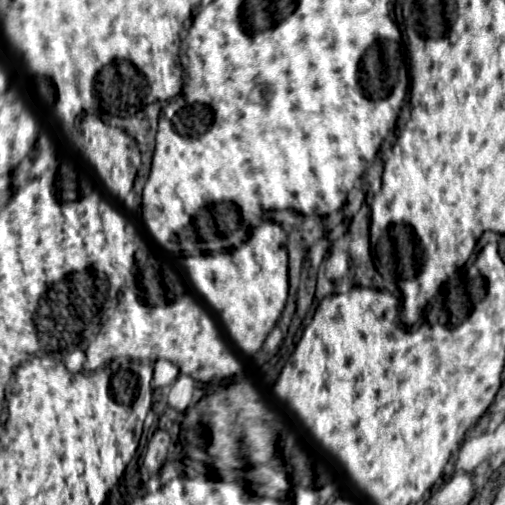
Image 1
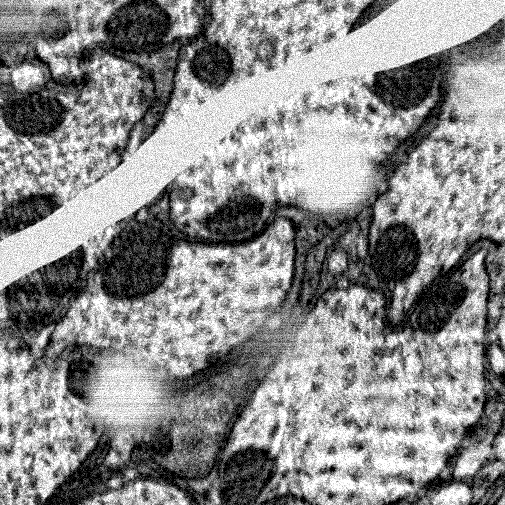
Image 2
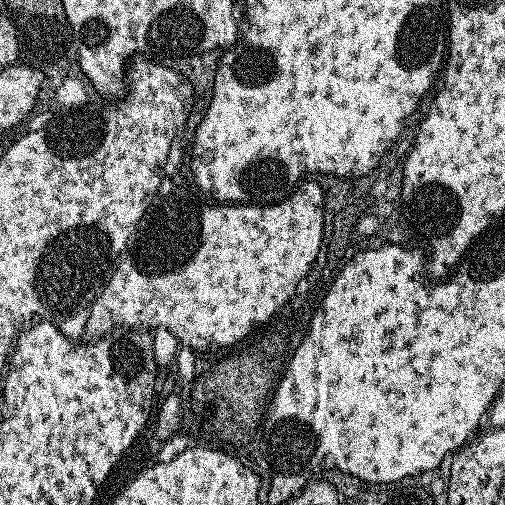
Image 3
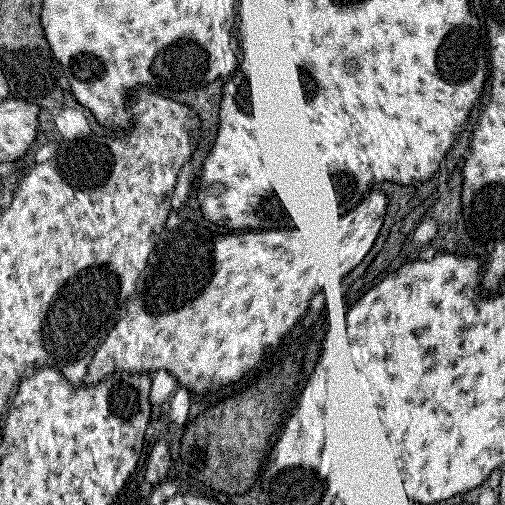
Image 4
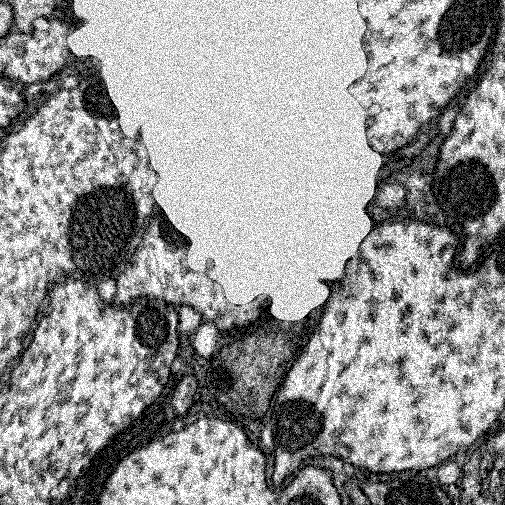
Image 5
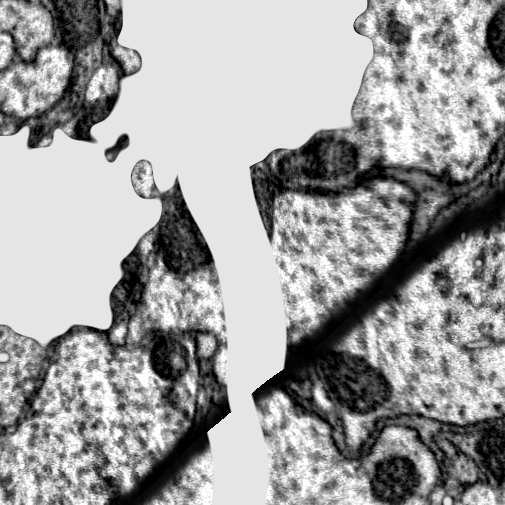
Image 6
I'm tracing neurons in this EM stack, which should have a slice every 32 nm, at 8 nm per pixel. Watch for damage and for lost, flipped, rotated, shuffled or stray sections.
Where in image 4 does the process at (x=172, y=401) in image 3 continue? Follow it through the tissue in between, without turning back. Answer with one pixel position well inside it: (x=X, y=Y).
(x=159, y=461)

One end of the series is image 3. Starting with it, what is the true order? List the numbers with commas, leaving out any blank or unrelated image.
3, 4, 2, 1, 5, 6

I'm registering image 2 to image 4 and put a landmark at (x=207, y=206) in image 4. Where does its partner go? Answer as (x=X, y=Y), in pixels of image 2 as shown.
(x=174, y=209)

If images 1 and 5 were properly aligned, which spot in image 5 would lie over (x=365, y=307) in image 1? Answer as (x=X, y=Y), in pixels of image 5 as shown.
(x=420, y=241)

